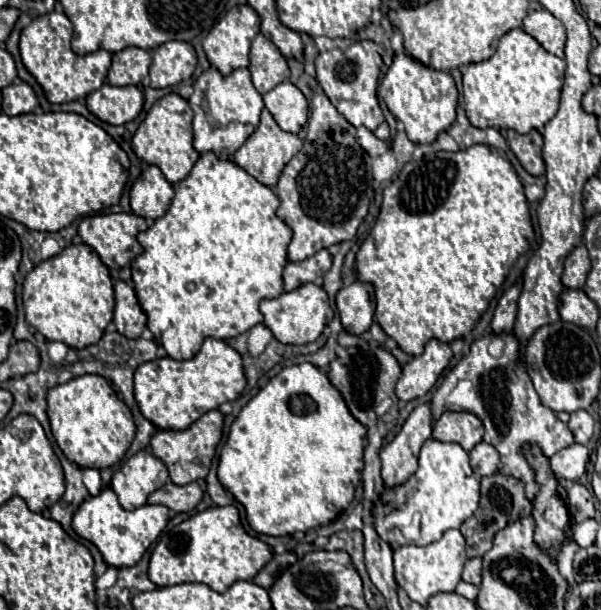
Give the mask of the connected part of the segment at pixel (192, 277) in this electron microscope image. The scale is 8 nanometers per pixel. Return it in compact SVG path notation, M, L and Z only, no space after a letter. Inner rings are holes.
M204 152L204 154L200 154L198 162L194 164L192 172L188 174L188 178L184 178L184 180L180 180L180 182L176 184L176 194L174 194L174 198L172 198L172 204L170 204L168 212L166 212L162 218L158 218L144 234L140 232L140 234L136 236L138 242L142 244L144 252L142 252L142 254L134 260L134 264L132 264L132 282L134 282L134 290L136 290L136 296L138 296L140 304L142 304L142 310L144 310L146 316L148 316L148 328L152 330L154 340L156 340L160 346L166 348L168 356L172 356L174 360L188 360L188 358L192 358L192 356L200 350L204 338L212 336L212 338L226 340L226 338L232 338L232 336L238 336L238 334L250 330L252 326L256 326L258 322L264 320L264 318L262 318L262 312L258 310L258 304L260 304L260 300L264 300L264 298L276 298L278 294L284 292L282 270L284 270L284 266L286 266L286 262L288 262L286 248L288 248L288 244L290 244L290 240L292 240L292 228L276 216L278 204L280 204L280 200L278 200L278 196L272 192L272 188L260 184L254 176L250 176L250 174L248 174L244 168L240 168L236 162L232 162L232 160L220 160L214 152Z

